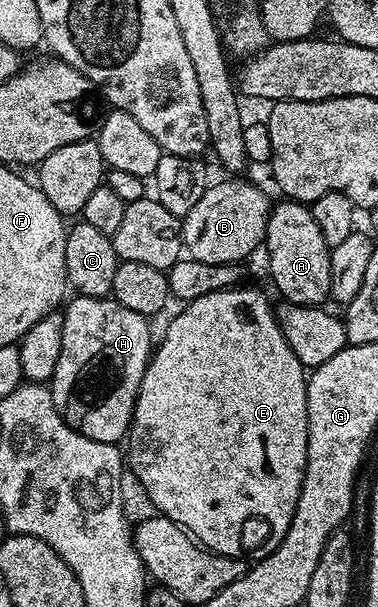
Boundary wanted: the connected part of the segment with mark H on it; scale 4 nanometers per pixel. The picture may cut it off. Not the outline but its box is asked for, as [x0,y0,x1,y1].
[51,295,155,445]

